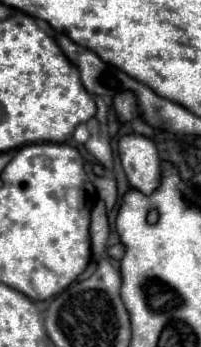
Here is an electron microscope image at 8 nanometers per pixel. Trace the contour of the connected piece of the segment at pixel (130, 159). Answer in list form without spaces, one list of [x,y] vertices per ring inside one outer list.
[[[141,135],[119,139],[119,155],[129,185],[143,195],[151,195],[161,183],[161,159],[153,141]]]

